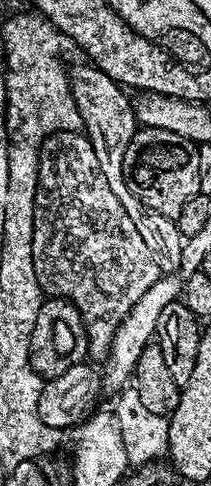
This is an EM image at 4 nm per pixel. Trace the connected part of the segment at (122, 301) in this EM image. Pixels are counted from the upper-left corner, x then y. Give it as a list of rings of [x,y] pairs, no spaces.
[[[82,131],[56,132],[39,149],[39,191],[35,193],[35,225],[31,235],[31,263],[34,264],[39,284],[48,297],[70,300],[73,306],[77,306],[83,324],[87,327],[88,357],[92,361],[100,360],[100,362],[108,359],[115,332],[121,326],[123,319],[133,310],[137,300],[159,280],[161,275],[157,262],[153,262],[153,254],[149,254],[149,246],[145,246],[141,234],[137,234],[137,226],[133,226],[129,214],[125,214],[125,206],[117,202],[117,194],[113,194],[109,182],[105,182],[105,174],[101,174],[101,162],[97,162],[97,154],[93,154],[91,141]]]

